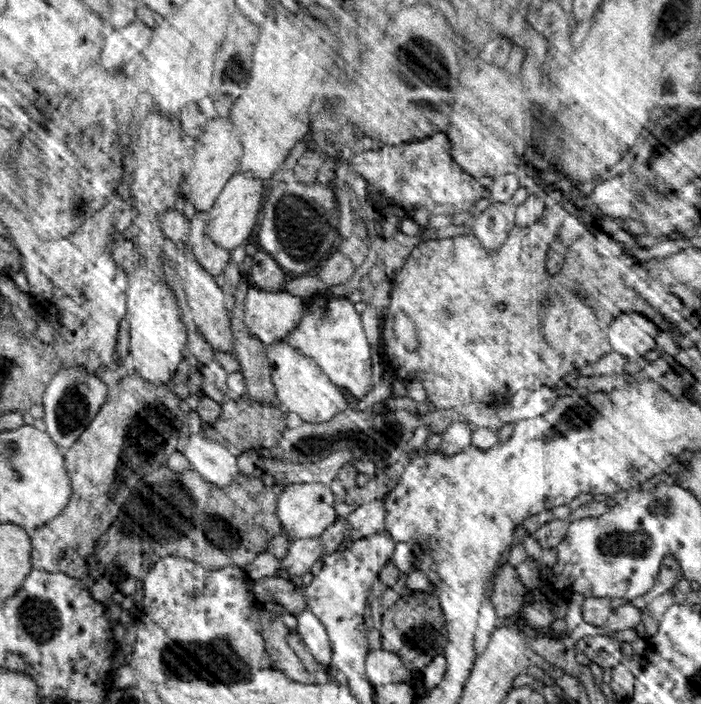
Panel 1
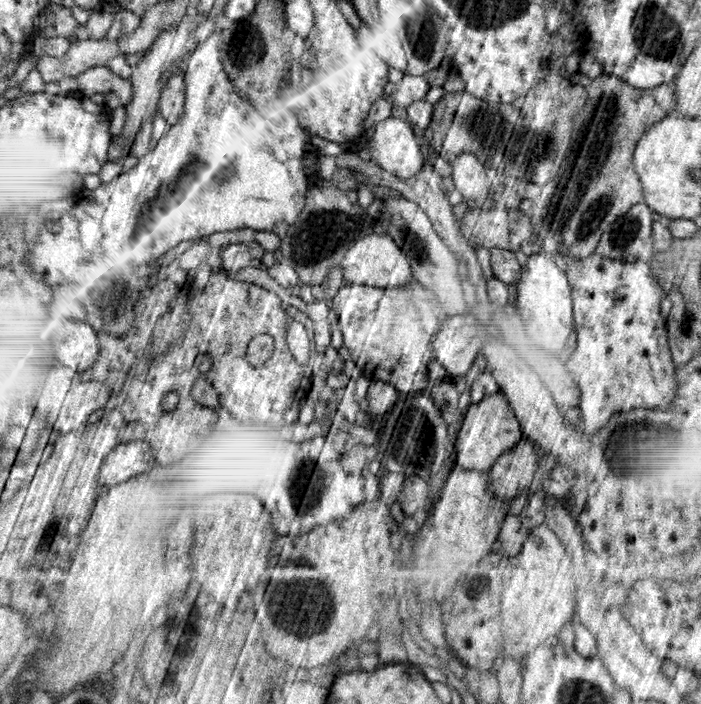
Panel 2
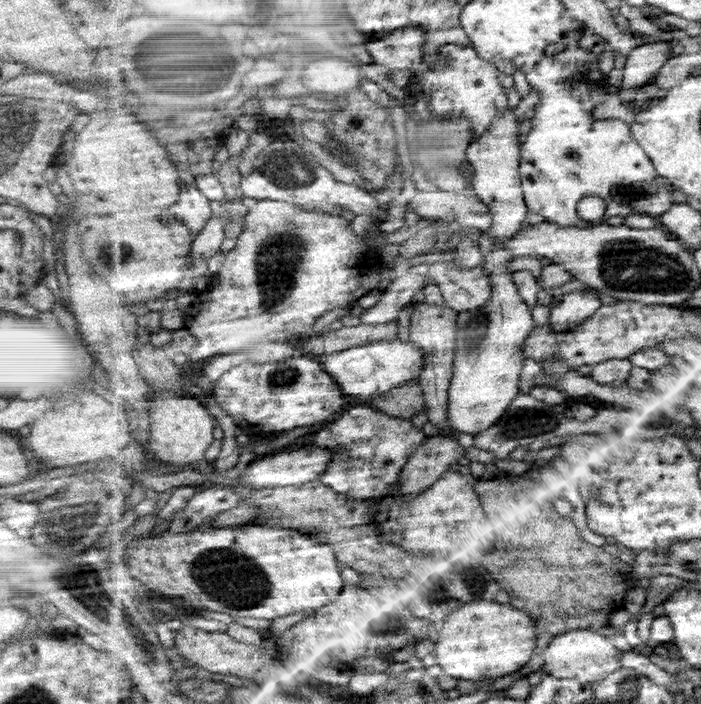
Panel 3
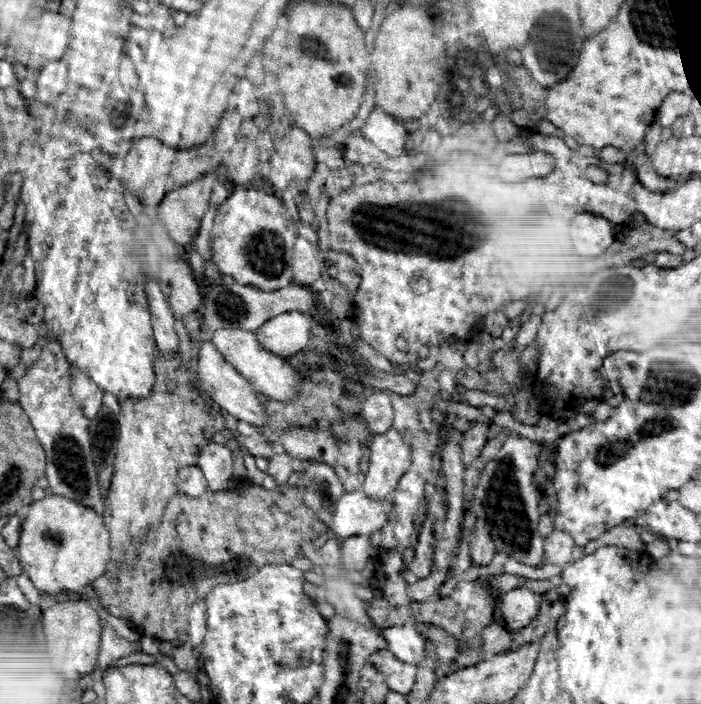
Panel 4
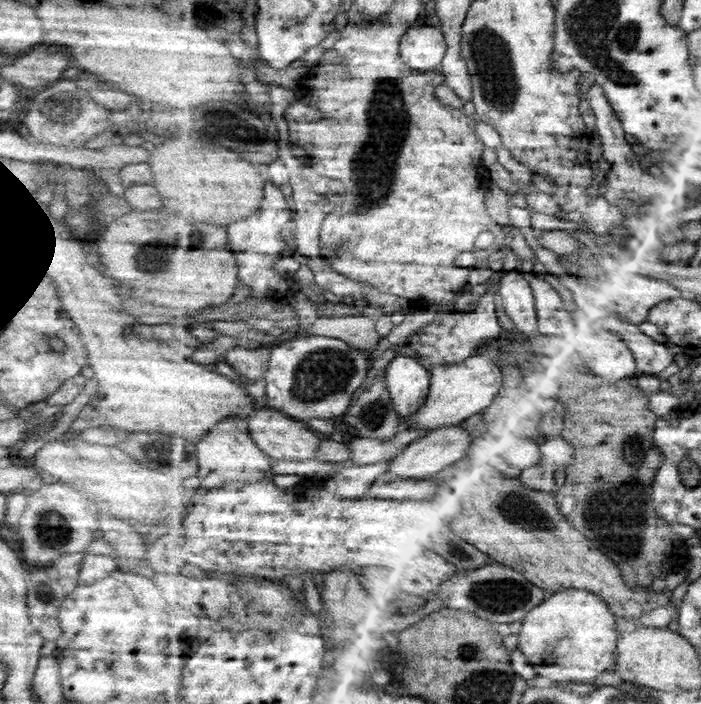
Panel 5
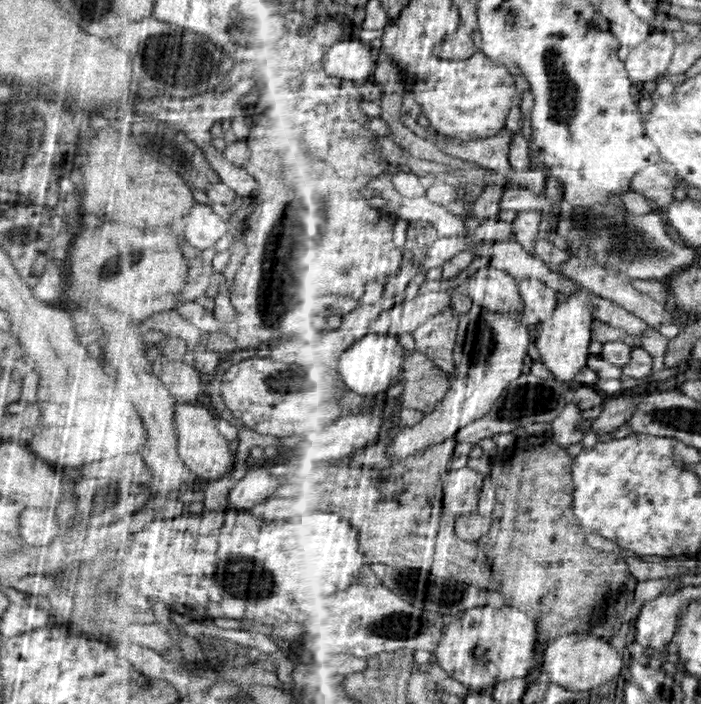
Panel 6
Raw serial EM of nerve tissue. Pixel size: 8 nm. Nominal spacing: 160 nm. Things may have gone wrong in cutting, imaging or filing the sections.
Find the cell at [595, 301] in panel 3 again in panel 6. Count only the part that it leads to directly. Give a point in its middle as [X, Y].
[564, 343]

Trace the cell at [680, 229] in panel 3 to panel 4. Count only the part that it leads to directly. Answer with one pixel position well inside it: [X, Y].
[520, 606]

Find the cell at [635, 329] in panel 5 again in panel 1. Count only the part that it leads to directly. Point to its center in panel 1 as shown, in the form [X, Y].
[300, 556]

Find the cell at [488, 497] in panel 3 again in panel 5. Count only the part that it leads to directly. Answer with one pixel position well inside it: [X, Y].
[609, 490]

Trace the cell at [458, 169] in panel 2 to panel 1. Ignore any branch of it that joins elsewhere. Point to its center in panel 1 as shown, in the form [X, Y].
[214, 464]

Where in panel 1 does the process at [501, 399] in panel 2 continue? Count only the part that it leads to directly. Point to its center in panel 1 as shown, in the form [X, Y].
[230, 222]

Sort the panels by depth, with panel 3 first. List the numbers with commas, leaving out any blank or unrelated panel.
3, 6, 4, 5, 1, 2

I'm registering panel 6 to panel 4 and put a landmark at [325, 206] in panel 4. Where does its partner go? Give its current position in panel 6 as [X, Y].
[252, 319]

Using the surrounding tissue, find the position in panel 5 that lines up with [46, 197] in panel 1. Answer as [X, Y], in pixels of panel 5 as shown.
[287, 635]

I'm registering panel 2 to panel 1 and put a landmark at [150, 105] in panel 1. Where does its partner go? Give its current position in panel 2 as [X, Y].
[562, 552]

